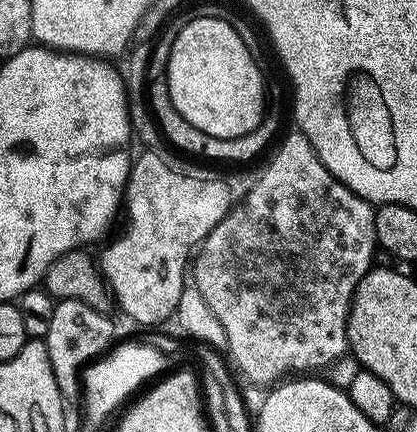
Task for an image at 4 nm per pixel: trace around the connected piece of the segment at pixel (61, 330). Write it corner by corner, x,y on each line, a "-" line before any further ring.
58,301
52,311
52,323
50,324
48,335
44,338
48,347
48,359
52,359
52,371
56,375
56,383
64,391
79,388
80,374
84,367
103,356
111,348
114,337
114,325
111,318
105,313
97,313
92,307
88,307
79,301

